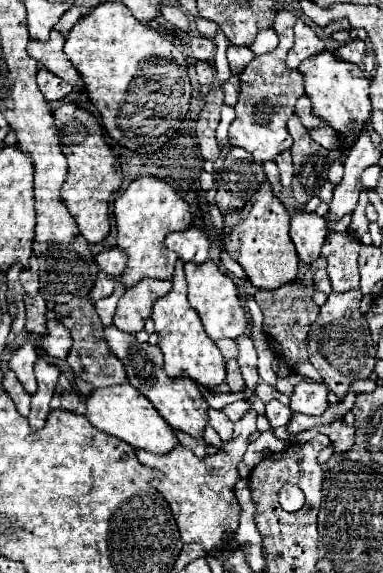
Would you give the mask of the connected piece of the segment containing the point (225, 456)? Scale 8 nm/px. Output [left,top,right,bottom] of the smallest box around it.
[137,409,257,551]

